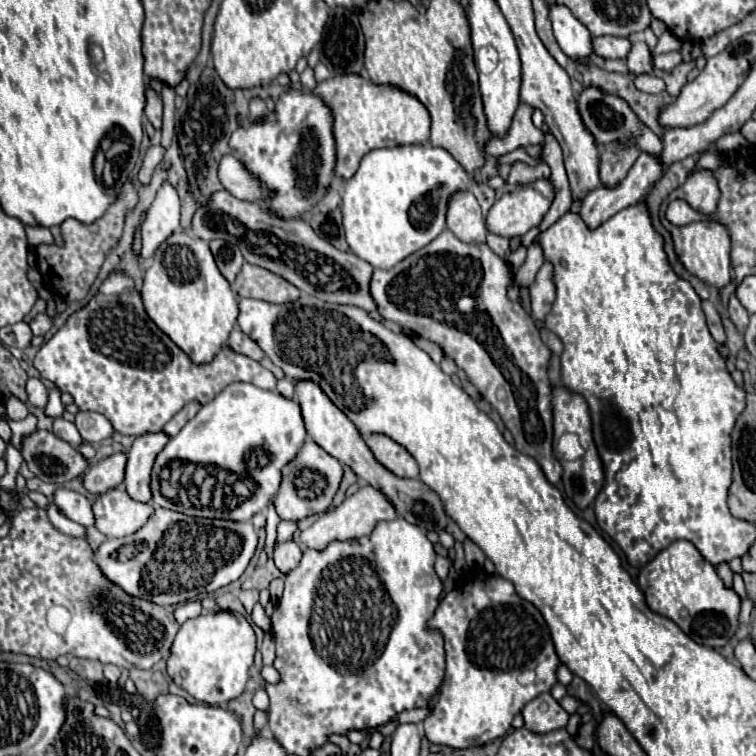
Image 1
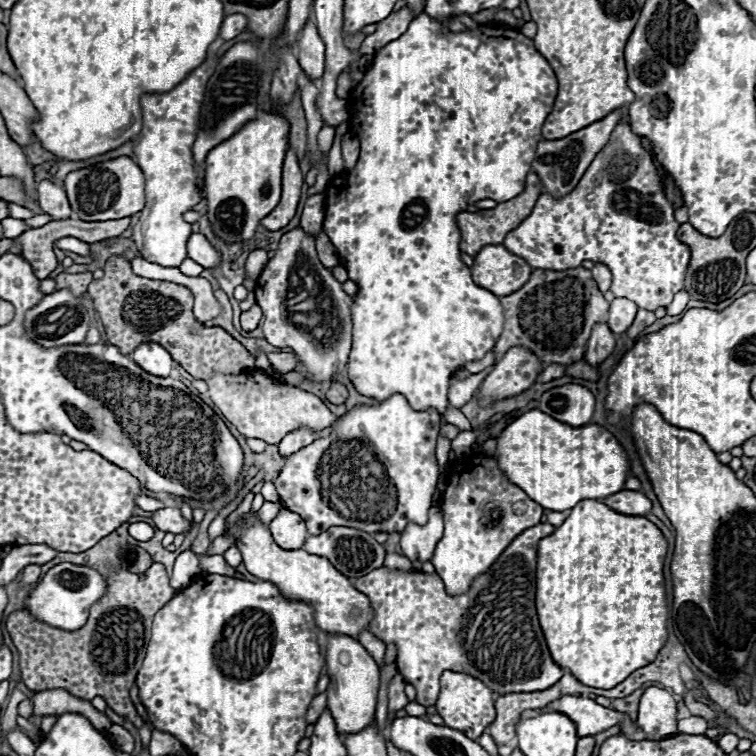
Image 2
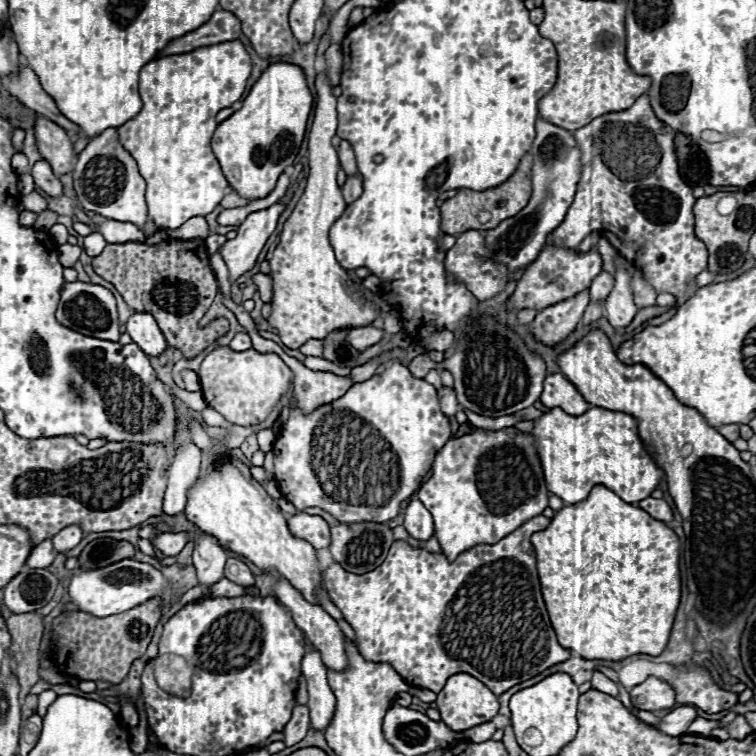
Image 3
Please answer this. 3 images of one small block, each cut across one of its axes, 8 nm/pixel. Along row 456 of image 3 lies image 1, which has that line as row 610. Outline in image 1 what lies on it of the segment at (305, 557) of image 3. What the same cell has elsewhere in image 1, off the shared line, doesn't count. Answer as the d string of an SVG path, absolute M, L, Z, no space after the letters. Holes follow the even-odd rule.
M220 610L220 612L210 612L210 614L202 614L198 618L186 620L172 644L172 656L168 658L168 674L172 676L172 680L186 688L196 700L204 702L204 704L212 704L212 706L222 706L228 700L240 696L244 692L244 686L250 678L250 668L254 664L254 654L256 654L256 634L252 624L236 612L228 612L228 610Z

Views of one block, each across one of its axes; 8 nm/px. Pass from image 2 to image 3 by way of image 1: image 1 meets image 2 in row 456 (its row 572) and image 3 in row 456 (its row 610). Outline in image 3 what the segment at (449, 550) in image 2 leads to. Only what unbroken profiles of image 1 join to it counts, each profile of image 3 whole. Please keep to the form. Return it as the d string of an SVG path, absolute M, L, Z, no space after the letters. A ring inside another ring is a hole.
M514 426L502 430L474 428L474 432L470 434L448 440L448 444L440 448L434 458L430 480L424 482L418 490L420 502L434 516L436 538L448 560L454 560L460 552L476 544L494 544L514 532L528 518L542 514L542 510L548 506L548 494L550 492L546 488L542 464L536 450L536 438L528 432L520 432Z

